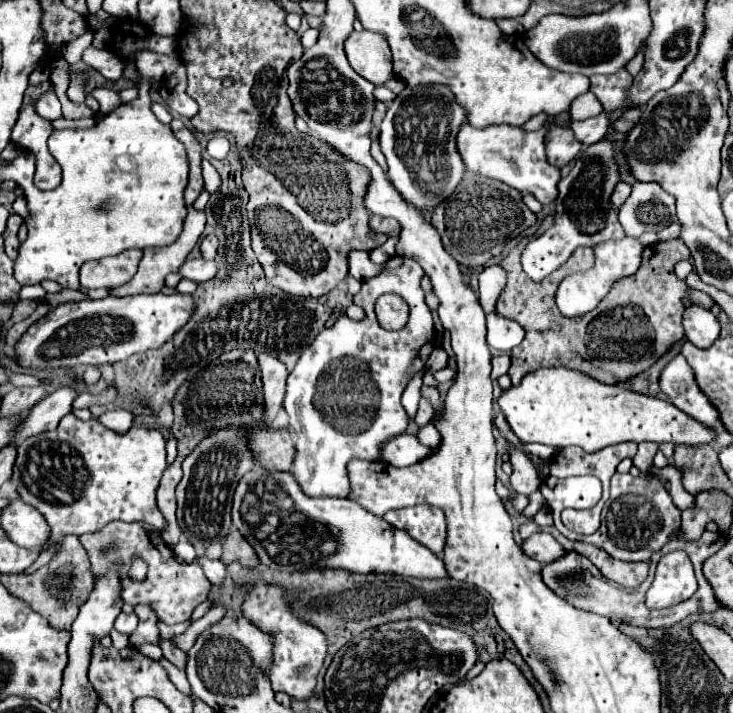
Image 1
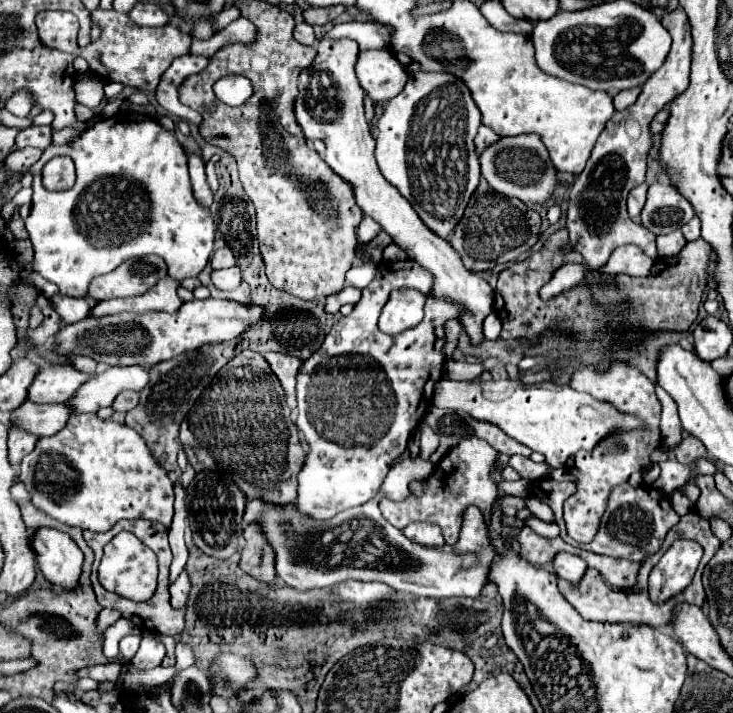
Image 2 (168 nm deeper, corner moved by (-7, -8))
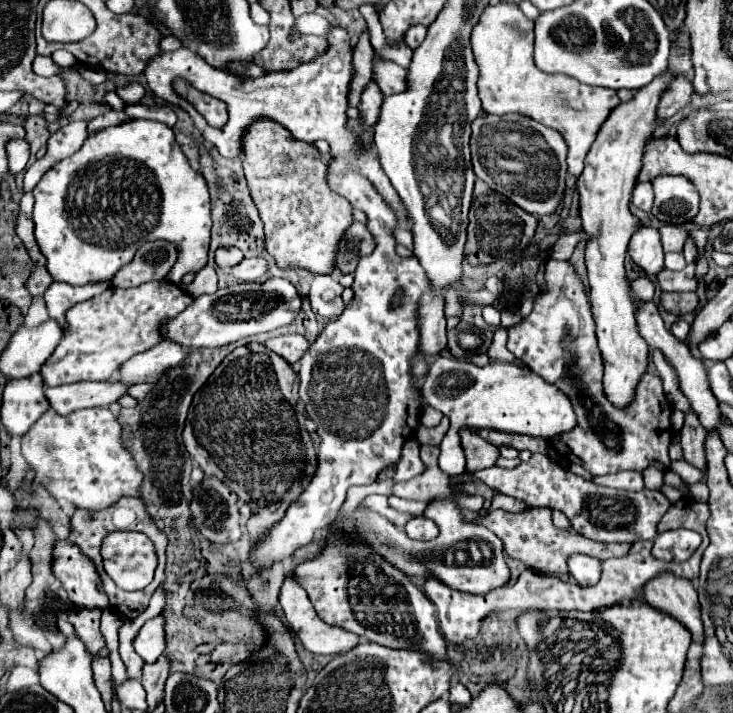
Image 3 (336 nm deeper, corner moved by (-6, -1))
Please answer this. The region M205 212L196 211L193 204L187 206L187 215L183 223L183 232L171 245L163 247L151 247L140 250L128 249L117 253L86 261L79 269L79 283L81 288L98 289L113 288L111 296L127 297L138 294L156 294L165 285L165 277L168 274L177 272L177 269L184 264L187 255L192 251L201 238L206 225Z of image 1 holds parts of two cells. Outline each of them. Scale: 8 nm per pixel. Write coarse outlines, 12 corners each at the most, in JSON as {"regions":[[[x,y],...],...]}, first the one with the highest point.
{"regions":[[[187,206],[183,232],[144,248],[134,278],[111,296],[156,294],[201,238],[205,212]],[[142,250],[86,261],[81,288],[118,288],[134,278]]]}

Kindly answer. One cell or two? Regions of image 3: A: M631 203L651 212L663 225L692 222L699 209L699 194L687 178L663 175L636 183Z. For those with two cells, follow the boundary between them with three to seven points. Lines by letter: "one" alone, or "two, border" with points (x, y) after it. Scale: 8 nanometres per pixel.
A: two, border (651, 181), (650, 184), (653, 192), (651, 211)

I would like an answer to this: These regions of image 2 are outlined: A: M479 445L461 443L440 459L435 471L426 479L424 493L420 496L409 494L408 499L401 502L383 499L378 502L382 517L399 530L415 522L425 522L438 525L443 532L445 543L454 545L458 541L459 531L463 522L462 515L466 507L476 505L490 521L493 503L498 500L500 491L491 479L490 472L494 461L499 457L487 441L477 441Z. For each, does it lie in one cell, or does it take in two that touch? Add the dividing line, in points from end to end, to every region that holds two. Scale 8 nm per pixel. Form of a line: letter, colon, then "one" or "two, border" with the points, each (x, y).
A: one

